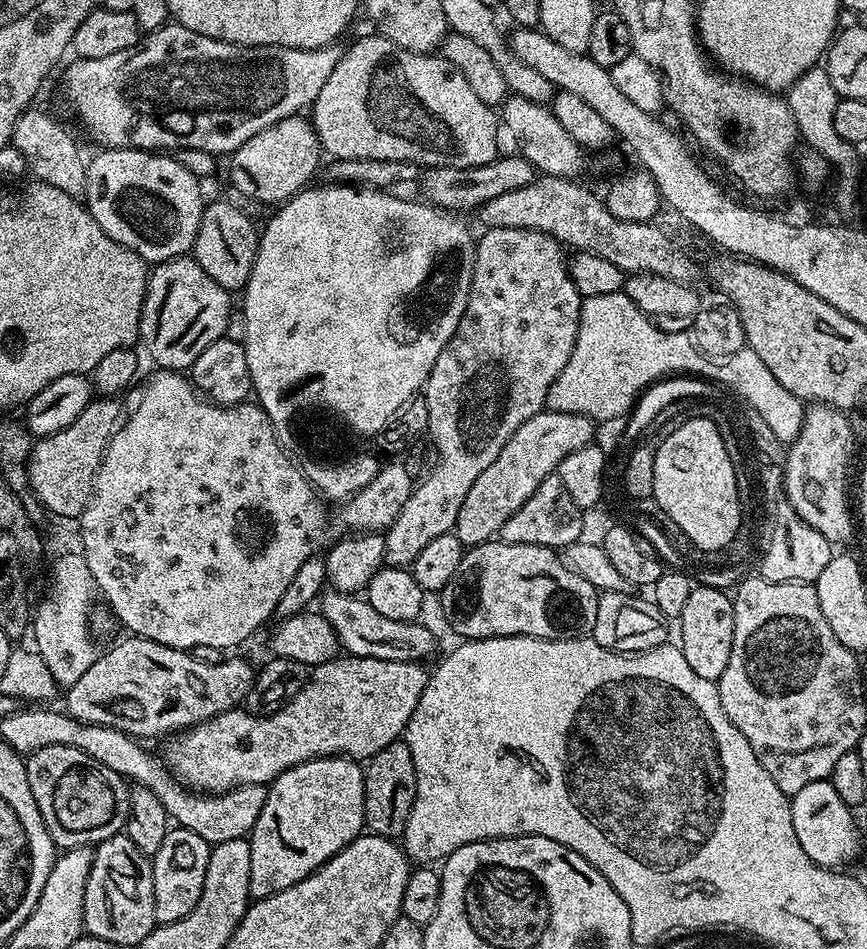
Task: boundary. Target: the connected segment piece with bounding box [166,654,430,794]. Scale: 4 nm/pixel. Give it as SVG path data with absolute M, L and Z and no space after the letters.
M347 654L337 655L335 660L327 660L324 664L315 665L308 673L308 681L298 690L298 694L291 700L285 708L279 708L277 712L256 715L247 710L233 710L223 712L214 718L210 718L201 724L195 724L193 728L186 728L182 732L177 732L167 741L168 756L166 755L166 764L173 776L189 790L195 790L200 794L215 794L217 792L229 792L235 788L241 788L247 784L269 785L272 781L286 770L298 766L302 762L317 760L323 756L342 756L351 758L357 762L367 762L372 759L378 750L390 746L395 740L401 739L404 734L404 728L410 722L414 714L414 706L418 706L418 698L422 698L422 690L426 690L426 682L430 675L429 669L423 663L414 662L394 662L393 660L383 660L382 658L366 658L365 656L349 656Z

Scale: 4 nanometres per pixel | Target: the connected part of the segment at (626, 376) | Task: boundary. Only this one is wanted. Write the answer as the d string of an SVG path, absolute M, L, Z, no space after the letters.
M621 290L614 294L598 294L597 296L583 297L580 306L580 321L578 322L578 334L574 342L574 350L570 354L570 362L562 366L558 378L550 386L548 391L547 407L553 412L565 412L566 414L582 414L588 416L593 422L600 420L616 420L620 415L627 413L633 407L634 398L639 397L649 386L655 384L661 378L669 374L699 374L713 381L721 380L728 388L733 388L735 395L741 401L754 406L762 419L770 426L771 433L778 438L778 442L785 446L791 445L798 438L802 430L802 422L806 411L805 405L754 354L754 350L744 346L736 350L736 359L727 367L714 367L708 363L708 358L696 347L693 337L688 332L668 333L662 331L658 325L652 323L648 316L640 308L636 308L635 302Z

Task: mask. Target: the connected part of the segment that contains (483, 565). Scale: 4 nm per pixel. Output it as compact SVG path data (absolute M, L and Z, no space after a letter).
M493 538L485 544L471 545L465 551L454 578L439 593L440 608L448 624L464 640L485 640L499 636L533 636L543 640L574 640L591 633L598 614L600 597L594 586L564 565L557 549L526 546L522 542L506 542Z

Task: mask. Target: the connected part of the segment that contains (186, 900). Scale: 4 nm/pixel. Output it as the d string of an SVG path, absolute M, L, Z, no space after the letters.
M179 826L169 827L166 839L162 846L158 846L156 855L151 857L152 877L154 878L154 910L156 911L157 925L178 922L198 906L198 898L202 898L202 886L206 882L206 866L210 866L211 847L194 830L186 830Z

